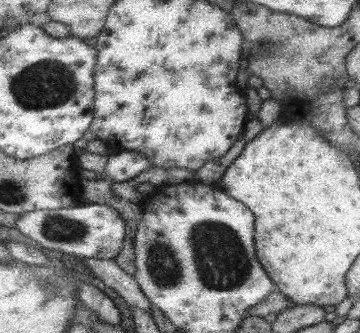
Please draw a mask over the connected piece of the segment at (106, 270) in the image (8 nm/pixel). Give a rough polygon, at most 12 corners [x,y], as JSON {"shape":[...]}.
{"shape":[[82,258],[90,274],[129,308],[150,315],[150,302],[134,278],[113,260]]}

